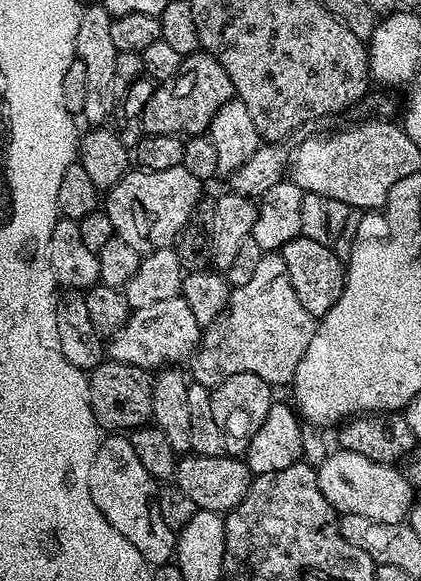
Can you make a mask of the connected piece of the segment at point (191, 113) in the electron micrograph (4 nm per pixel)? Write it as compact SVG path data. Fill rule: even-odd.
M201 49L185 56L174 78L159 82L148 105L144 105L142 129L148 135L189 137L210 130L212 117L229 99L235 98L234 86L220 61Z

